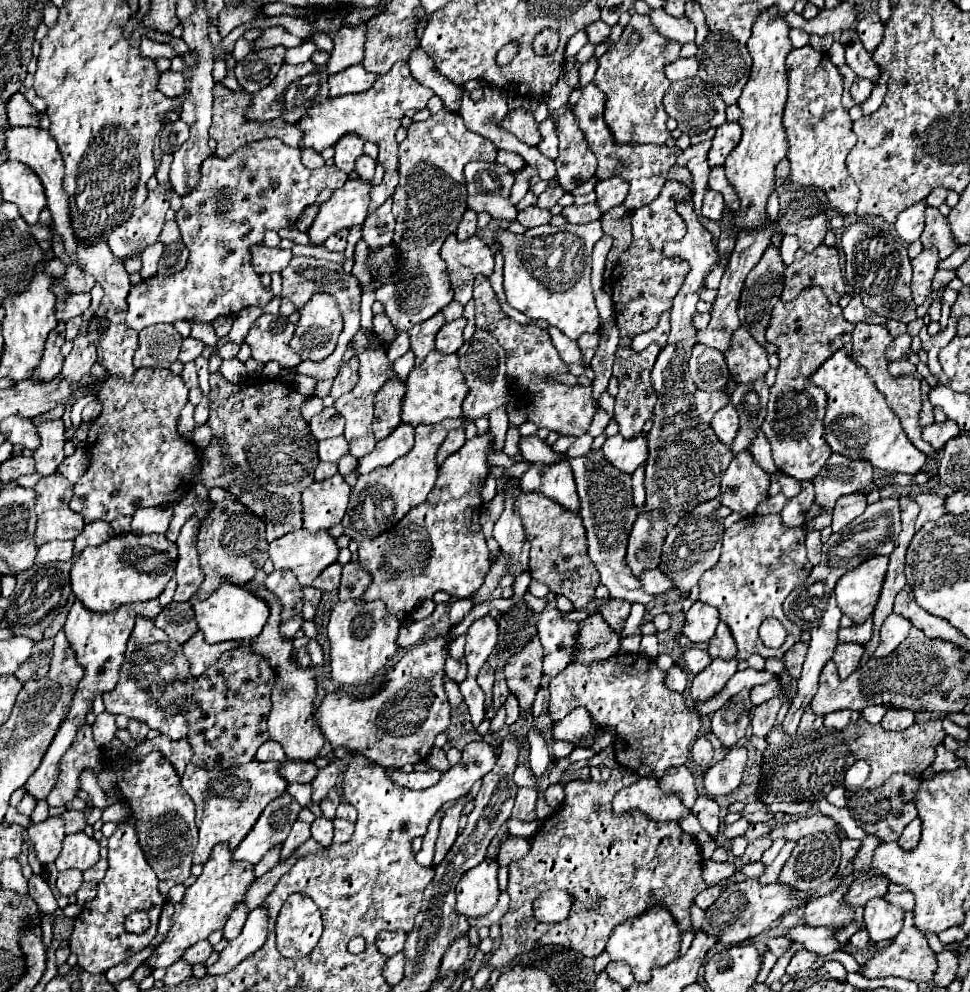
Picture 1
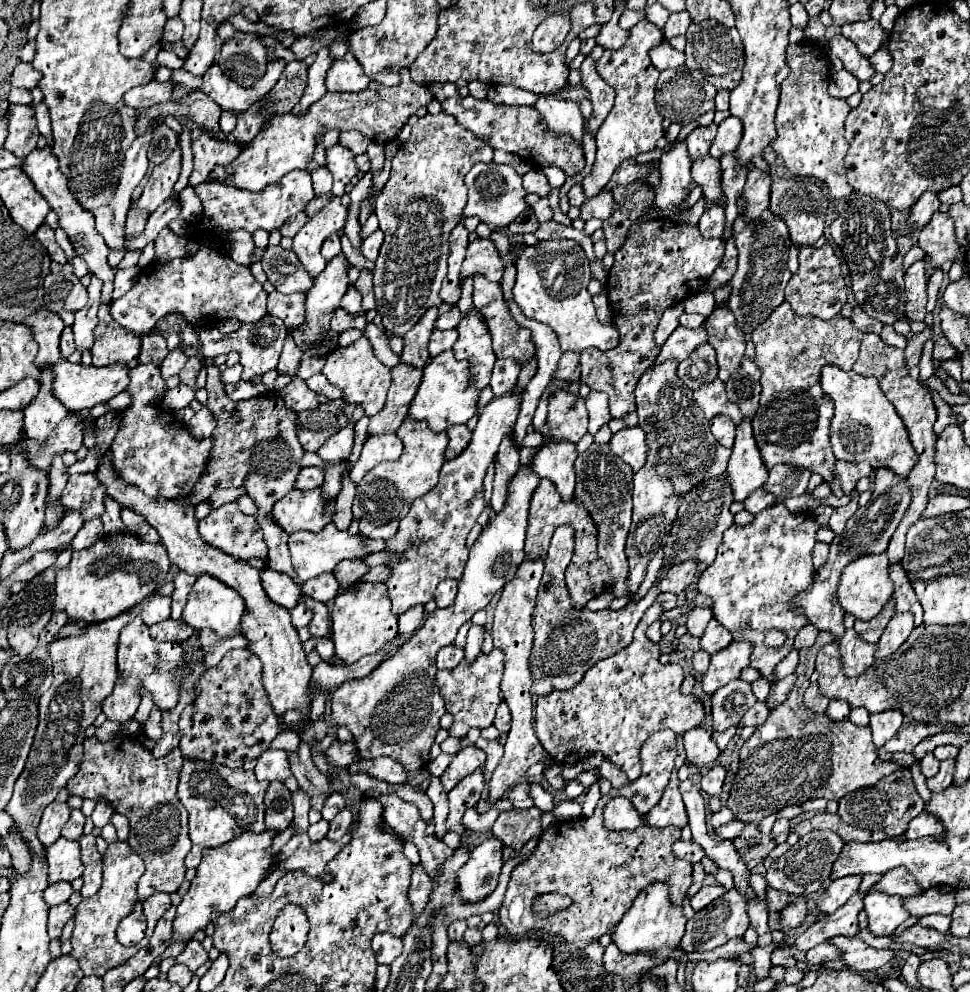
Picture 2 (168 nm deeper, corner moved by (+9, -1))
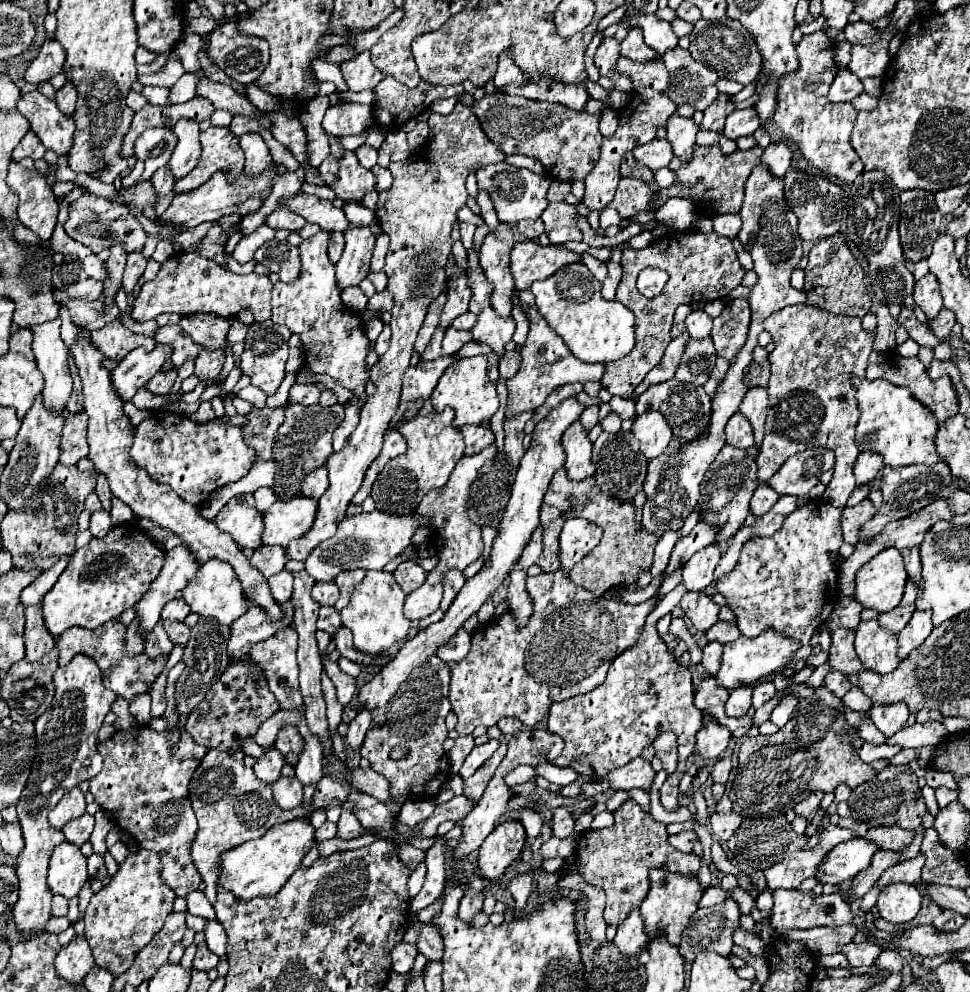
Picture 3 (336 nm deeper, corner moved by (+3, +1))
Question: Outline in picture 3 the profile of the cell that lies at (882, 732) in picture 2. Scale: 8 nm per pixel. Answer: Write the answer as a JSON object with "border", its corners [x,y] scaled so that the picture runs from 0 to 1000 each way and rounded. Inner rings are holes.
{"border":[[[924,708],[918,712],[899,712],[899,716],[897,716],[899,728],[911,742],[920,742],[930,732],[934,732],[936,722],[938,722],[938,718],[936,718],[934,708]]]}

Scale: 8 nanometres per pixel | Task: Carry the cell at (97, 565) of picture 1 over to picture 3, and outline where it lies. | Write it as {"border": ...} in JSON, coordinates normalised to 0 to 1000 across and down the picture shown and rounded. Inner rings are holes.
{"border":[[[126,528],[118,530],[113,536],[138,536],[140,540],[136,540],[136,548],[118,546],[113,552],[109,544],[95,542],[89,550],[78,554],[56,593],[43,603],[45,629],[56,643],[74,631],[95,635],[122,623],[153,597],[157,585],[167,575],[169,554],[163,552],[144,532]]]}

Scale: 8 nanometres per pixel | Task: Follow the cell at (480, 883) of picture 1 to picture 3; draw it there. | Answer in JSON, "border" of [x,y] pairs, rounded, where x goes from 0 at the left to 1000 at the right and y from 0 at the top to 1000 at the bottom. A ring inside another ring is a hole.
{"border":[[[522,827],[513,831],[493,857],[495,881],[505,889],[513,889],[522,875],[536,863],[540,849],[542,839],[536,827]]]}

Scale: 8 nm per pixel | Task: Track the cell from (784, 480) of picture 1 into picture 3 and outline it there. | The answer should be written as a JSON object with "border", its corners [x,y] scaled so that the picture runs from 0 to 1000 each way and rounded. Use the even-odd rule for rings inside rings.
{"border":[[[835,452],[819,458],[794,484],[802,498],[831,500],[843,486],[847,476],[860,472],[860,456],[852,452]]]}

